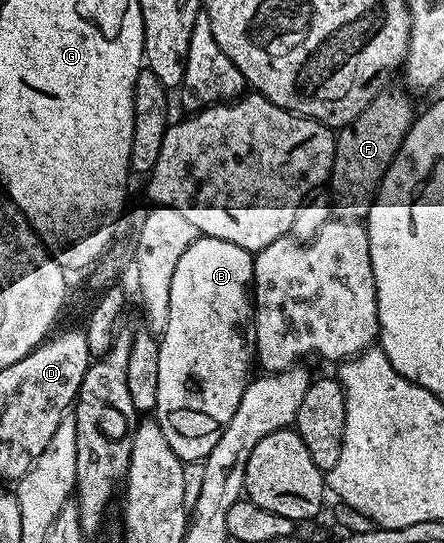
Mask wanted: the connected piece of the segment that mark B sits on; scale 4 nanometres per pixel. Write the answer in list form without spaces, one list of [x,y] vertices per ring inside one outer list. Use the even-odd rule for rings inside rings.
[[[201,235],[193,244],[179,257],[179,265],[175,265],[175,277],[171,277],[171,305],[167,313],[167,329],[160,332],[159,342],[159,397],[157,398],[157,409],[155,418],[158,425],[163,429],[167,442],[171,449],[185,463],[204,461],[215,449],[215,441],[223,437],[223,429],[235,417],[235,409],[239,409],[239,401],[243,397],[245,387],[251,381],[249,370],[255,367],[255,344],[257,338],[253,332],[253,300],[251,298],[251,284],[253,282],[253,256],[254,252],[243,249],[239,245],[231,245],[231,241],[219,241],[215,237]]]

